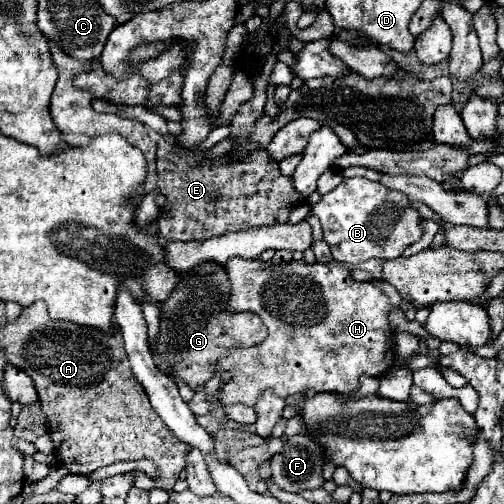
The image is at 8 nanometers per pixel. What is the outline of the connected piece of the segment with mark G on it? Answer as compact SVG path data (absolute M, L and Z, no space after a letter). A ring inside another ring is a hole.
M204 262L180 274L182 280L160 306L160 332L152 348L156 368L166 376L184 380L194 392L214 376L214 366L232 348L250 348L260 344L268 330L260 316L252 312L230 312L230 282L225 266Z

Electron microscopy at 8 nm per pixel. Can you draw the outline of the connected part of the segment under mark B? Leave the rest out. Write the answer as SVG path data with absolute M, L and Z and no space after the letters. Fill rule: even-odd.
M344 178L338 188L310 208L322 222L324 240L330 246L334 260L342 264L356 266L370 258L398 258L424 234L424 228L420 226L424 218L412 206L412 200L406 194L368 178Z

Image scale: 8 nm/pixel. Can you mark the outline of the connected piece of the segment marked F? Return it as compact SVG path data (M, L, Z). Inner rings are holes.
M292 436L284 442L284 450L270 458L272 482L278 488L296 494L320 488L324 464L322 448L310 436Z

